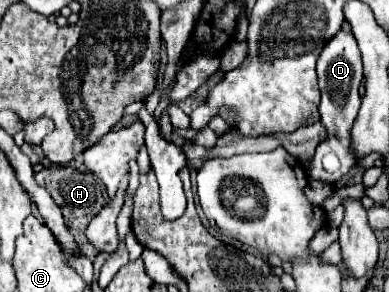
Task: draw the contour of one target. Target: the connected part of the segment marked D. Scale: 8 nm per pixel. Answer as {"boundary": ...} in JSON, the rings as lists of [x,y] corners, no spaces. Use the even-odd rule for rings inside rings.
{"boundary":[[[339,30],[323,48],[319,60],[317,60],[317,78],[319,78],[319,90],[321,90],[321,122],[325,124],[329,136],[325,142],[317,146],[317,152],[313,156],[313,166],[309,166],[309,178],[321,180],[321,182],[339,182],[351,166],[357,162],[355,154],[351,154],[349,148],[349,132],[357,118],[361,96],[359,96],[359,84],[363,80],[363,64],[361,64],[361,52],[357,48],[357,42],[351,32]]]}

